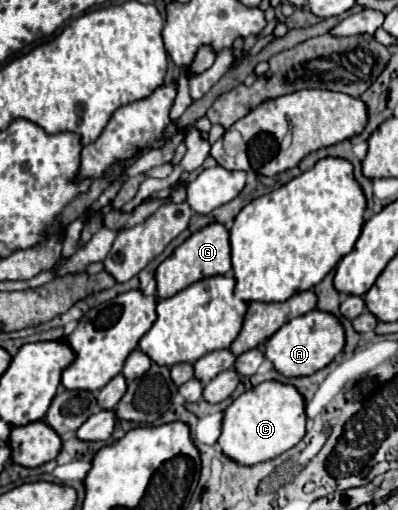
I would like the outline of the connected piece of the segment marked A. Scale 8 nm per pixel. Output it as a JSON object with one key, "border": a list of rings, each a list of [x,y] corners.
{"border":[[[310,311],[282,325],[264,347],[264,357],[284,377],[304,377],[326,367],[344,349],[344,329],[338,319],[324,311]]]}

